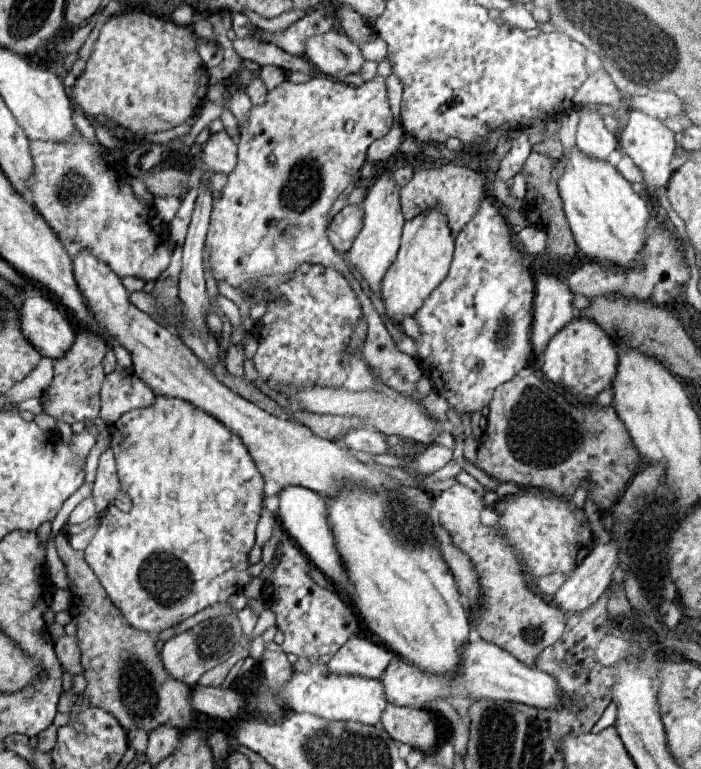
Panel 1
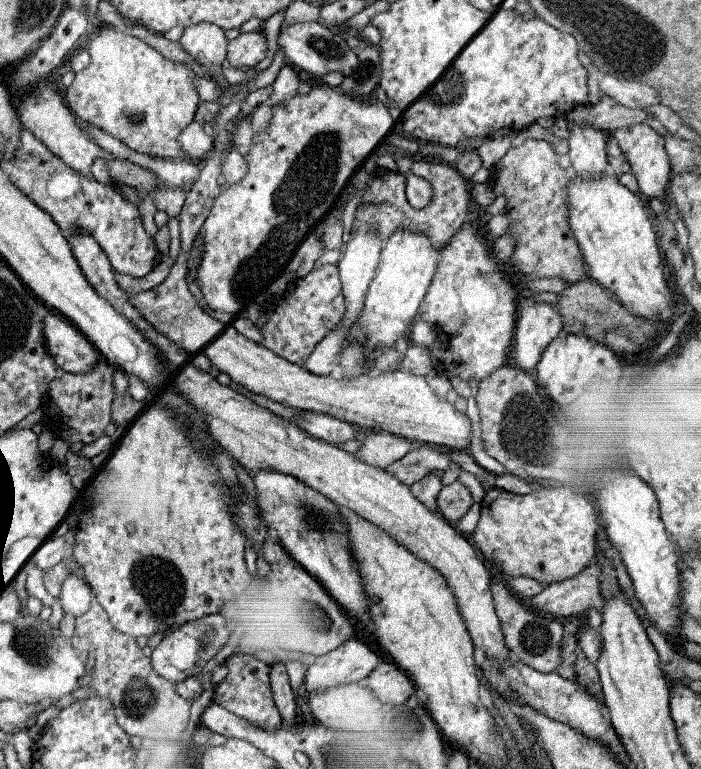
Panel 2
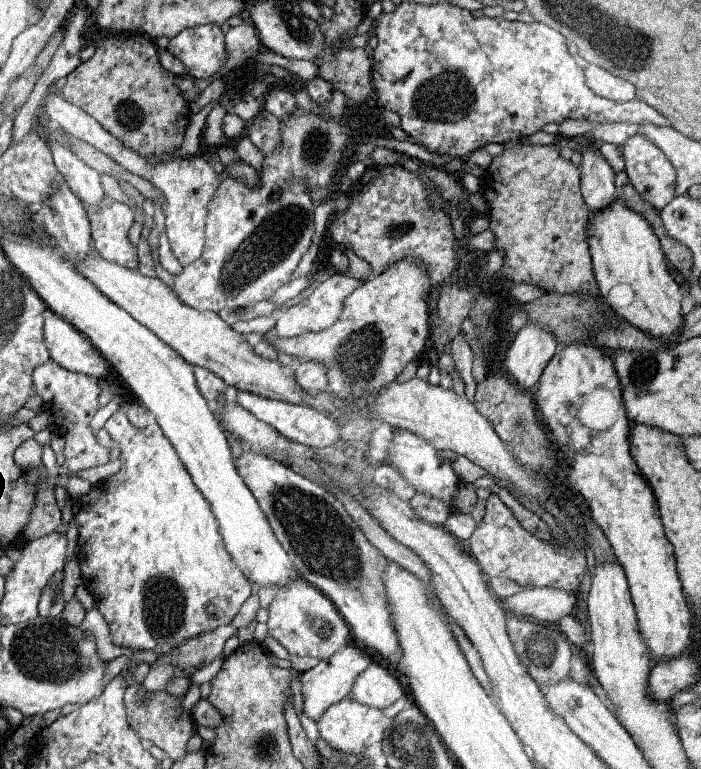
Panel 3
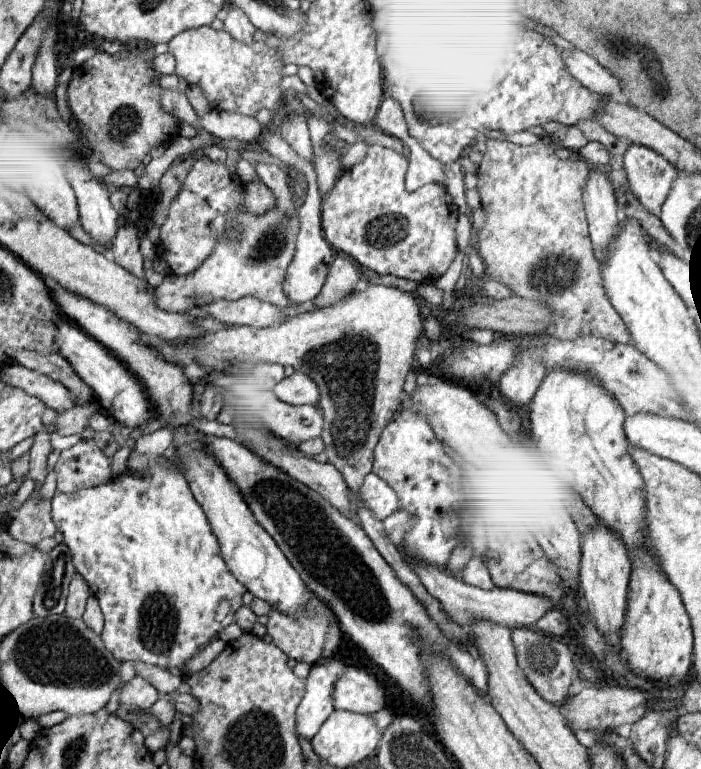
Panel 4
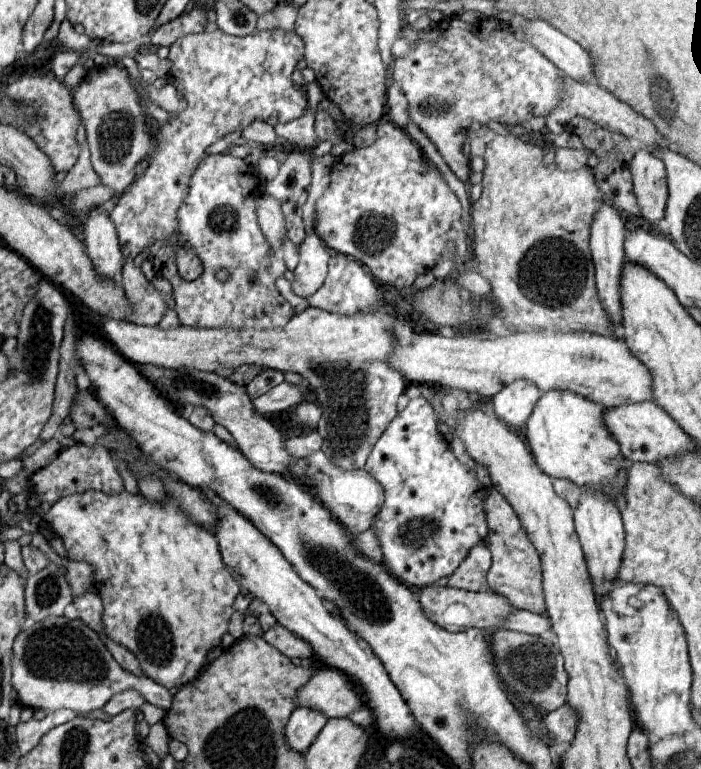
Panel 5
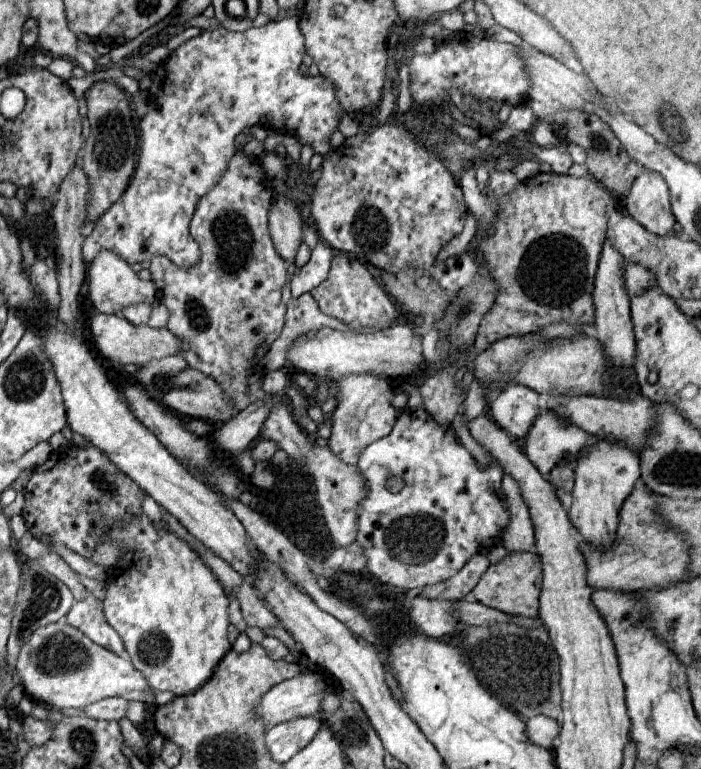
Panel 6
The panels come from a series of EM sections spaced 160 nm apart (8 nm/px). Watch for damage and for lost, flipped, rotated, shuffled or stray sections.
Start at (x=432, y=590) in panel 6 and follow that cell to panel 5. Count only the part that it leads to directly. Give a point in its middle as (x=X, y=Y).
(x=472, y=576)

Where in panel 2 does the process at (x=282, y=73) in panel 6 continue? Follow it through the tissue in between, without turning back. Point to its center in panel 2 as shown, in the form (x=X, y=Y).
(x=206, y=42)

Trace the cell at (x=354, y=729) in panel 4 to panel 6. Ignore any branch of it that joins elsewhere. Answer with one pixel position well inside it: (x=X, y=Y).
(x=320, y=766)

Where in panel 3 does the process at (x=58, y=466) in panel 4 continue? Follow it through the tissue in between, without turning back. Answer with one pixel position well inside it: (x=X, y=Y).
(x=75, y=397)

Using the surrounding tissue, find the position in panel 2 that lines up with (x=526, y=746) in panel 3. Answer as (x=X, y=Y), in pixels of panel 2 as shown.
(x=525, y=745)

